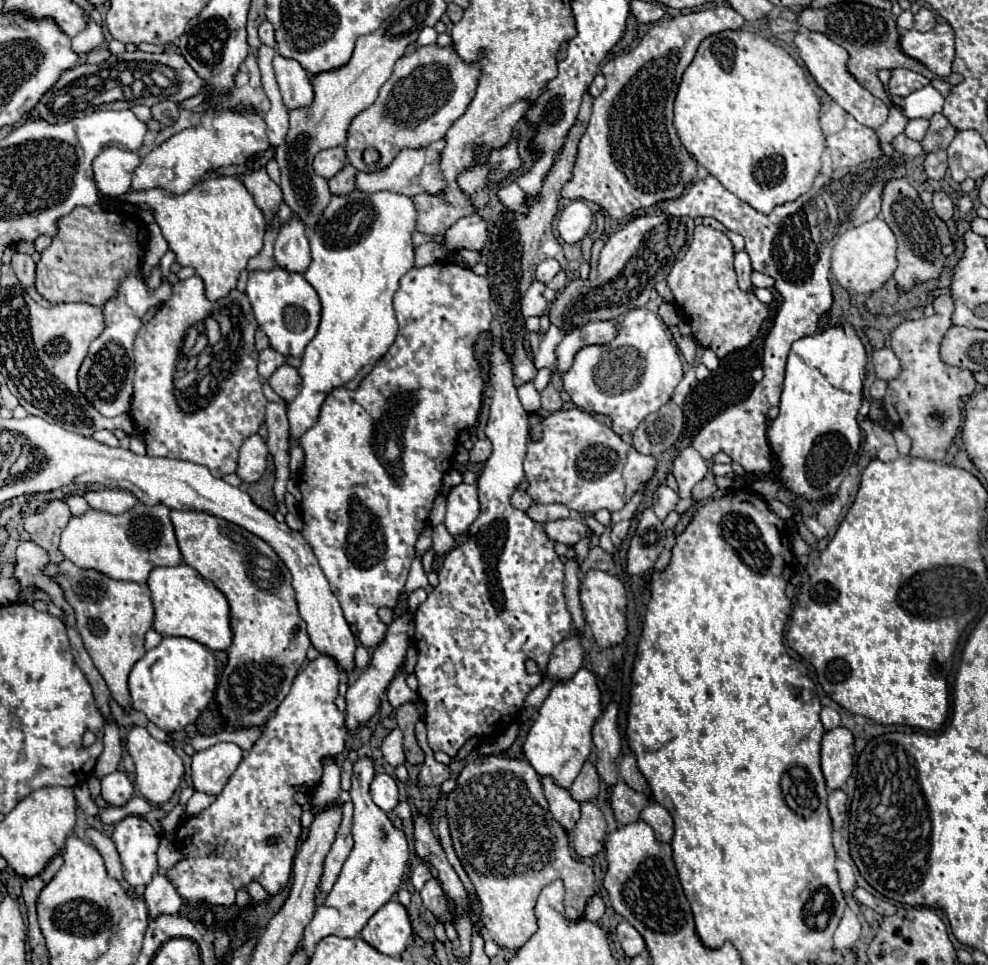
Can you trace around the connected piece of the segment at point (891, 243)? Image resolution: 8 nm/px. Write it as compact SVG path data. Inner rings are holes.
M878 216L870 222L846 230L832 252L832 274L846 290L870 294L886 284L896 270L896 236L890 226Z

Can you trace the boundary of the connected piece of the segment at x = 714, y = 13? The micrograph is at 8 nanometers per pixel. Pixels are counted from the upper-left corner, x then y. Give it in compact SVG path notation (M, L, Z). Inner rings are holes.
M728 4L692 12L686 16L676 16L670 20L660 20L652 24L652 28L644 34L640 44L630 52L612 58L602 66L602 74L606 76L608 84L598 98L594 98L594 110L590 124L580 140L580 154L576 158L576 168L572 180L562 188L560 196L566 200L592 200L602 206L610 216L622 218L638 208L654 206L662 200L678 198L686 184L696 178L696 160L688 154L682 146L676 128L672 124L672 106L674 98L682 80L684 70L694 60L694 54L700 42L712 34L722 30L738 30L742 28L744 18L730 8Z

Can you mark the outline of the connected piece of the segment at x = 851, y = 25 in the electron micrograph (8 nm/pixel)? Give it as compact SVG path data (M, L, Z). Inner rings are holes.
M842 2L842 4L834 4L834 6L828 6L828 8L822 8L822 10L814 10L814 8L806 8L798 14L796 18L796 24L798 26L804 26L808 30L814 30L814 32L822 32L826 34L832 42L840 44L842 48L848 50L850 54L850 72L858 78L858 82L862 82L862 86L866 86L876 98L880 98L888 108L898 108L902 110L898 104L894 104L892 96L884 90L882 82L878 80L878 70L888 70L888 68L908 68L908 70L914 70L914 72L920 72L924 74L926 78L936 78L936 74L932 74L924 64L920 64L918 60L906 56L900 48L900 34L898 34L898 26L896 26L896 20L884 12L884 10L878 10L874 6L868 6L868 4L848 4L848 2Z

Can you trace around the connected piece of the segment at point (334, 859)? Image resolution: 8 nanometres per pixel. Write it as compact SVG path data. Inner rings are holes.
M346 802L346 804L342 804L342 824L336 832L336 840L324 860L324 874L320 880L318 894L316 894L316 904L322 904L326 894L332 890L332 886L342 870L342 864L346 862L346 858L354 846L350 830L352 830L352 802Z

